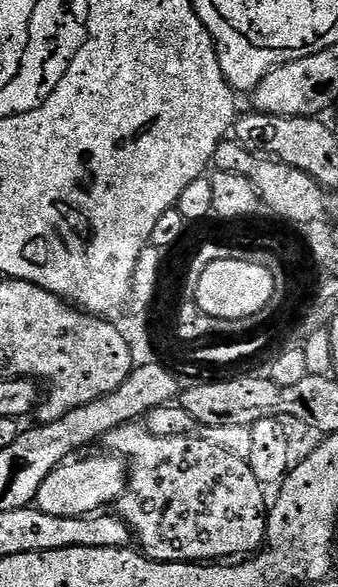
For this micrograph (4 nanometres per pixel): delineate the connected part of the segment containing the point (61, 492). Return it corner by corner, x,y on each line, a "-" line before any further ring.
101,452
91,458
78,456
58,466
40,484
40,492
36,499
37,509
48,512
52,516
72,516
73,514
93,514
101,511
109,504
117,503
126,490
128,481
128,462
125,457
113,452

